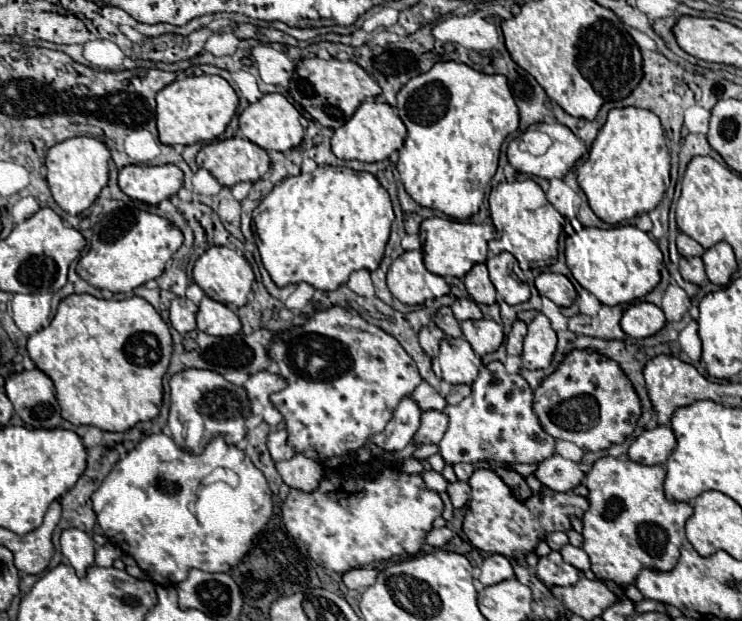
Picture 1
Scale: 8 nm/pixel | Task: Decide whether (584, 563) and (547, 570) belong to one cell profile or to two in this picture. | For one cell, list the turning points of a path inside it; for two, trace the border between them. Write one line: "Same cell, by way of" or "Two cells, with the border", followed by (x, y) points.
Two cells, with the border (560, 551), (560, 554), (562, 554), (562, 556), (566, 559), (566, 562), (569, 562), (570, 564), (572, 564), (572, 566), (575, 566), (582, 574)

